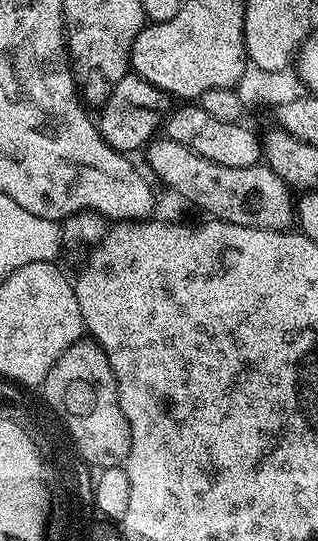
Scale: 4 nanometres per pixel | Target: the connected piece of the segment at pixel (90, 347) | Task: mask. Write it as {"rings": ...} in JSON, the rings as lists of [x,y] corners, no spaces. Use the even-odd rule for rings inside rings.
{"rings":[[[93,339],[77,341],[72,347],[68,347],[68,351],[64,351],[64,355],[60,355],[60,359],[56,359],[50,379],[47,381],[47,393],[53,405],[61,409],[62,413],[66,414],[67,421],[70,421],[75,436],[74,446],[87,465],[107,469],[125,462],[130,450],[128,419],[124,419],[124,411],[120,407],[116,375],[108,363],[108,355],[104,355],[97,341]]]}

